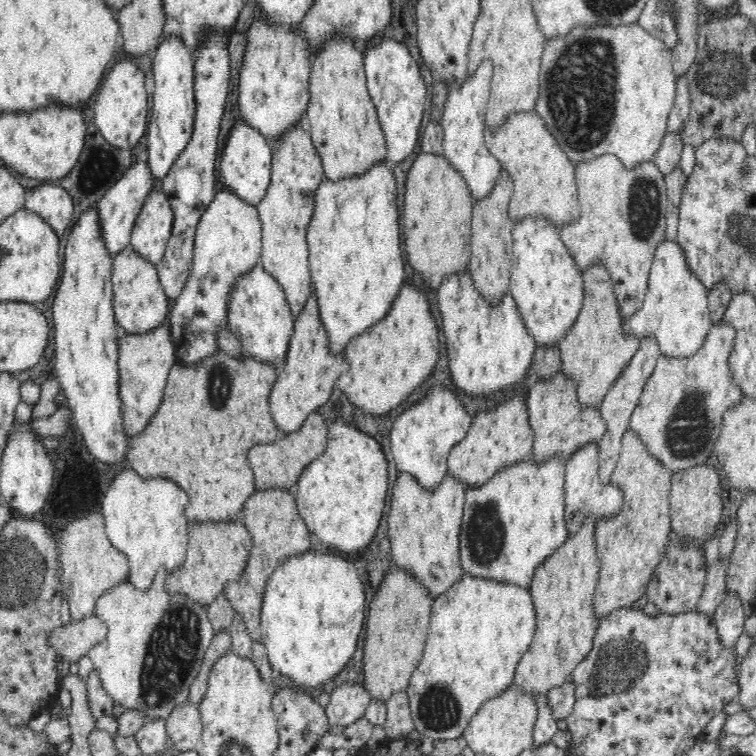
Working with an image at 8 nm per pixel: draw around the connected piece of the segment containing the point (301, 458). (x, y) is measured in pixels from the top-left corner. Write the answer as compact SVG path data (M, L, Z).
M314 410L300 430L290 432L290 434L281 434L275 441L266 442L266 444L256 444L250 448L248 462L254 470L255 490L266 490L266 488L288 488L294 491L294 487L300 478L300 474L306 466L312 462L318 461L318 458L325 454L328 440L329 424L318 410Z

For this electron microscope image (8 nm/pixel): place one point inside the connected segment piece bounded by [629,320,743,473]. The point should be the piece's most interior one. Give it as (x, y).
(679, 416)

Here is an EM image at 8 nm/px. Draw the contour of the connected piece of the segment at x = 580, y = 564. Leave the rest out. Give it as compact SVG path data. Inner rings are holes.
M586 518L580 530L568 534L562 546L534 570L530 593L537 618L535 632L515 672L515 683L524 694L547 696L550 690L571 679L578 663L592 650L598 628L593 606L600 570L594 530L594 519Z

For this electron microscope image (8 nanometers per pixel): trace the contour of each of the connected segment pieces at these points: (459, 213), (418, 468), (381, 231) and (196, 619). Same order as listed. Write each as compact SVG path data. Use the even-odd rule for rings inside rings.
M421 152L405 181L404 244L408 262L422 282L437 291L444 278L469 266L471 220L474 202L462 175L440 154Z
M440 385L432 387L424 398L412 404L394 421L390 444L397 472L413 476L426 490L436 488L447 472L450 450L466 438L472 418L456 394L456 390Z
M386 158L360 176L334 182L324 178L316 190L314 212L306 230L309 269L312 291L317 299L320 319L328 333L332 355L344 352L350 341L380 323L404 284L406 272L400 250L400 214L396 198L396 180Z
M124 578L122 584L110 588L106 594L102 594L102 596L98 598L95 615L107 626L106 638L96 644L96 646L92 646L90 650L88 650L87 656L91 659L93 668L98 673L104 690L113 698L113 702L118 704L118 706L124 706L124 710L139 710L144 714L146 721L160 720L160 718L165 721L166 718L172 714L172 710L174 710L176 706L180 706L182 702L186 702L189 698L190 686L194 684L194 680L196 680L198 672L200 672L202 668L202 660L204 660L206 650L208 650L208 646L210 646L210 642L212 642L212 638L214 638L215 634L210 619L208 618L207 610L208 608L198 605L198 603L186 595L168 593L164 582L154 582L148 590L138 590L135 586L132 586L132 583L127 580L127 578Z

